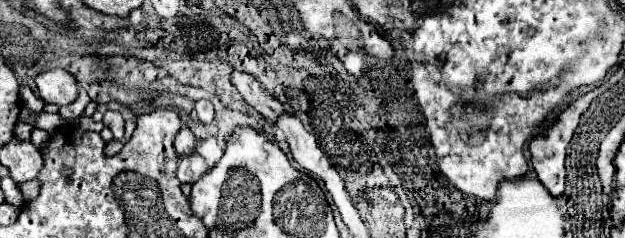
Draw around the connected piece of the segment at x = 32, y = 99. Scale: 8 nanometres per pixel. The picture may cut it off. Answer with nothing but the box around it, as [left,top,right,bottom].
[19,86,45,113]

